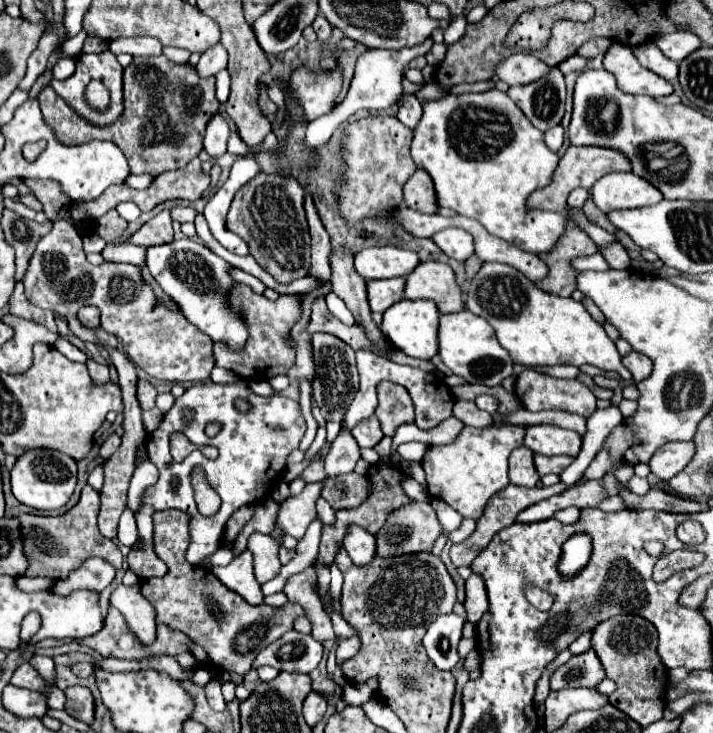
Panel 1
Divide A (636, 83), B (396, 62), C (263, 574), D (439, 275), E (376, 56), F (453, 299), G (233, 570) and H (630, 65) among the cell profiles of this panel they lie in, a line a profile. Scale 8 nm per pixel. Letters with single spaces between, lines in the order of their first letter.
A H
B E
C
D F
G

